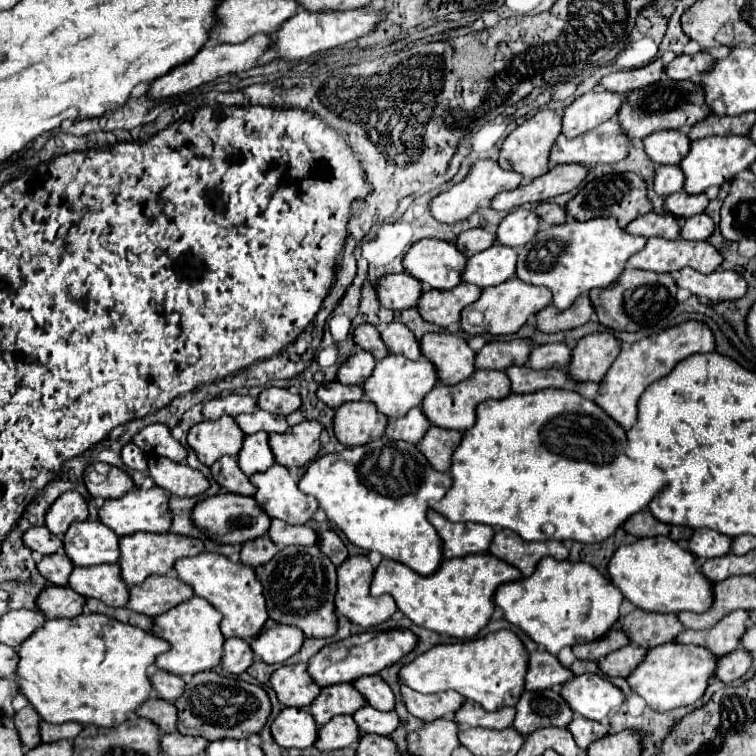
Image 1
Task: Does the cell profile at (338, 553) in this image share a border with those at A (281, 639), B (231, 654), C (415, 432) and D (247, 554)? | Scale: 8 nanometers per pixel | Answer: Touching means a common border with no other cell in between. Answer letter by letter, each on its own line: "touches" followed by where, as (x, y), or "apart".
A: apart
B: apart
C: apart
D: apart

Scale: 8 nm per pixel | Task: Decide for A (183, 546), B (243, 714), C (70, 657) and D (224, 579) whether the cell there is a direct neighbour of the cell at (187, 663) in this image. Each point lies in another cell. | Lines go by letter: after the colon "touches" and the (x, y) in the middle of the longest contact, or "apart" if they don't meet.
A: apart
B: touches (202, 671)
C: touches (164, 651)
D: touches (215, 609)

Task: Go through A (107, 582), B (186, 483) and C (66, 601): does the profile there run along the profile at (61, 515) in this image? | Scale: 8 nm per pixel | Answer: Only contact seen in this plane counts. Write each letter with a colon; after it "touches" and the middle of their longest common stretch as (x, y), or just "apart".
A: apart
B: apart
C: apart

